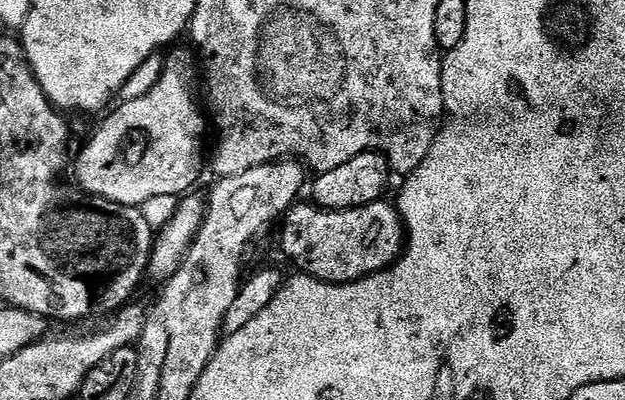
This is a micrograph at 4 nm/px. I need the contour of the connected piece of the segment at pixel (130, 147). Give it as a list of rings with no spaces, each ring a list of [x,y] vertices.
[[[173,51],[169,52],[170,59],[168,55],[165,60],[160,81],[152,85],[152,93],[136,97],[136,101],[119,102],[119,107],[115,106],[105,116],[107,119],[99,125],[98,132],[90,139],[90,144],[79,153],[74,175],[78,178],[75,179],[77,186],[87,195],[99,195],[125,207],[141,207],[144,201],[152,197],[181,197],[187,194],[193,188],[190,186],[201,177],[202,138],[206,135],[206,127],[208,131],[208,119],[199,99],[199,88],[198,91],[194,88],[194,82],[197,79],[199,82],[200,71],[191,52],[190,56],[186,51]]]

